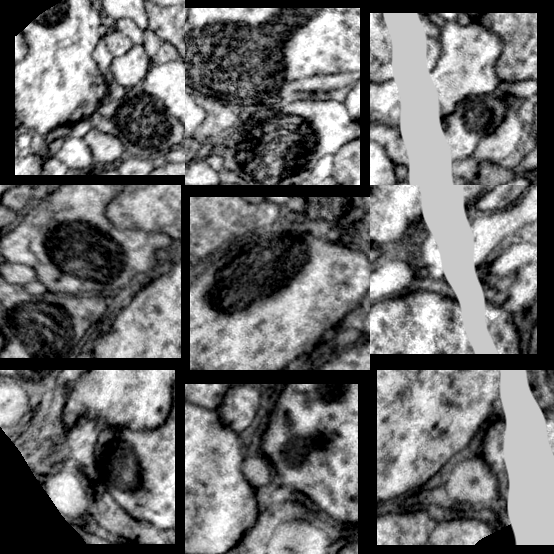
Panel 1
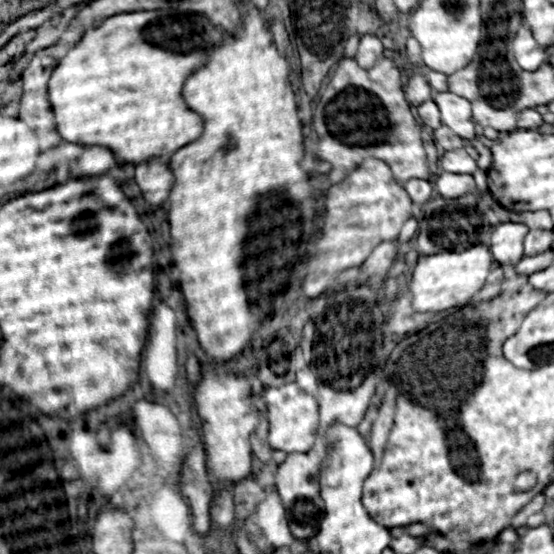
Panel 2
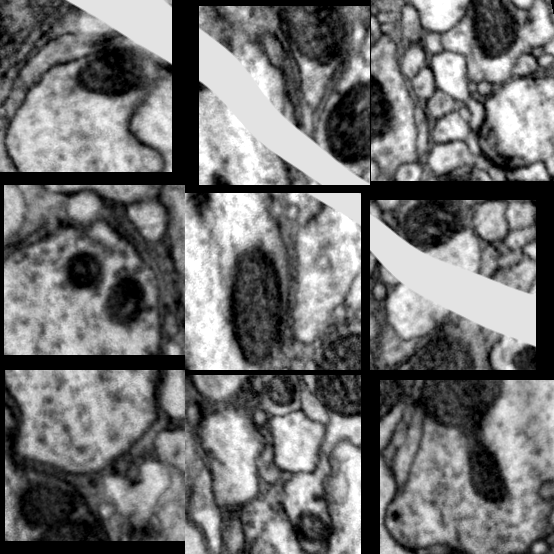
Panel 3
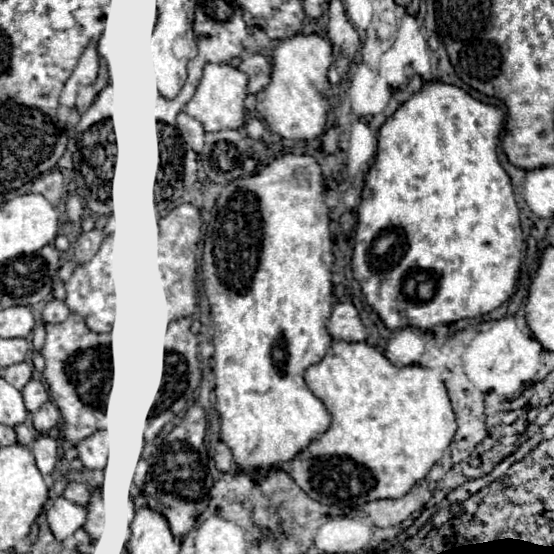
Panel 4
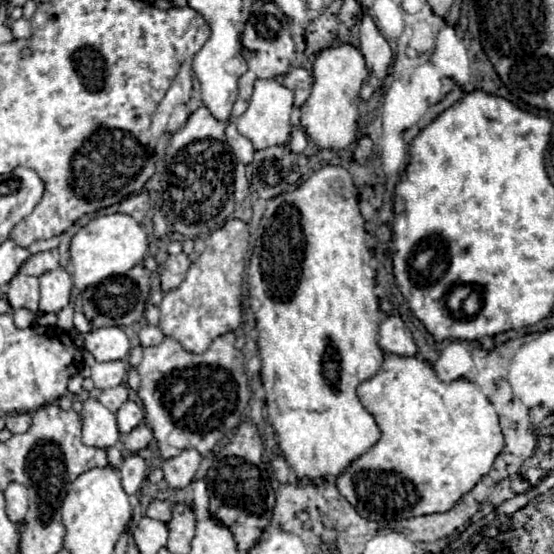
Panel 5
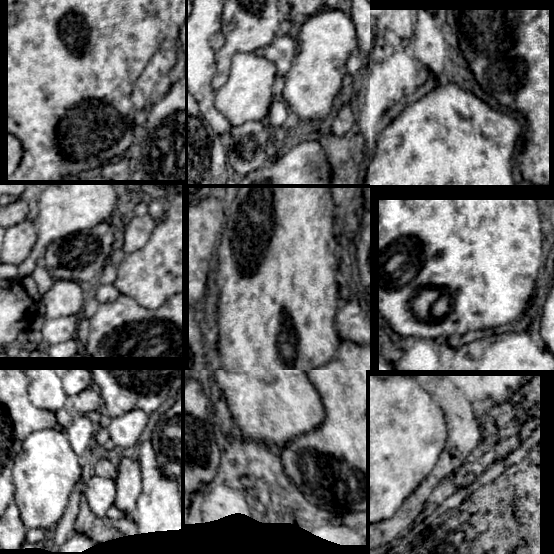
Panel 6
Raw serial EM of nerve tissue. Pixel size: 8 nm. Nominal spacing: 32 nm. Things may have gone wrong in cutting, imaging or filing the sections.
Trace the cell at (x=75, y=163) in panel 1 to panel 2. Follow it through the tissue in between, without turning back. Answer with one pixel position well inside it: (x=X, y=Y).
(x=458, y=160)

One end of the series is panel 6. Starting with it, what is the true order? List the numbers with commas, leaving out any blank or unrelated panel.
6, 5, 4, 3, 2, 1

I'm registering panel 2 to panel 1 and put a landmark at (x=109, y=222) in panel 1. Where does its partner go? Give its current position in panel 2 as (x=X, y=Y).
(x=374, y=155)

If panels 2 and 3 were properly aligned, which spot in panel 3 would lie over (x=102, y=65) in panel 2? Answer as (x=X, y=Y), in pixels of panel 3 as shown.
(x=48, y=118)

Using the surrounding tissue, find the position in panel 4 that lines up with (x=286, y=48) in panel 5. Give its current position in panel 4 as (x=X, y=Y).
(x=239, y=32)

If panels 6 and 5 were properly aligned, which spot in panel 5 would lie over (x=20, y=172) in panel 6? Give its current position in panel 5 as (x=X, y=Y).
(x=38, y=210)

